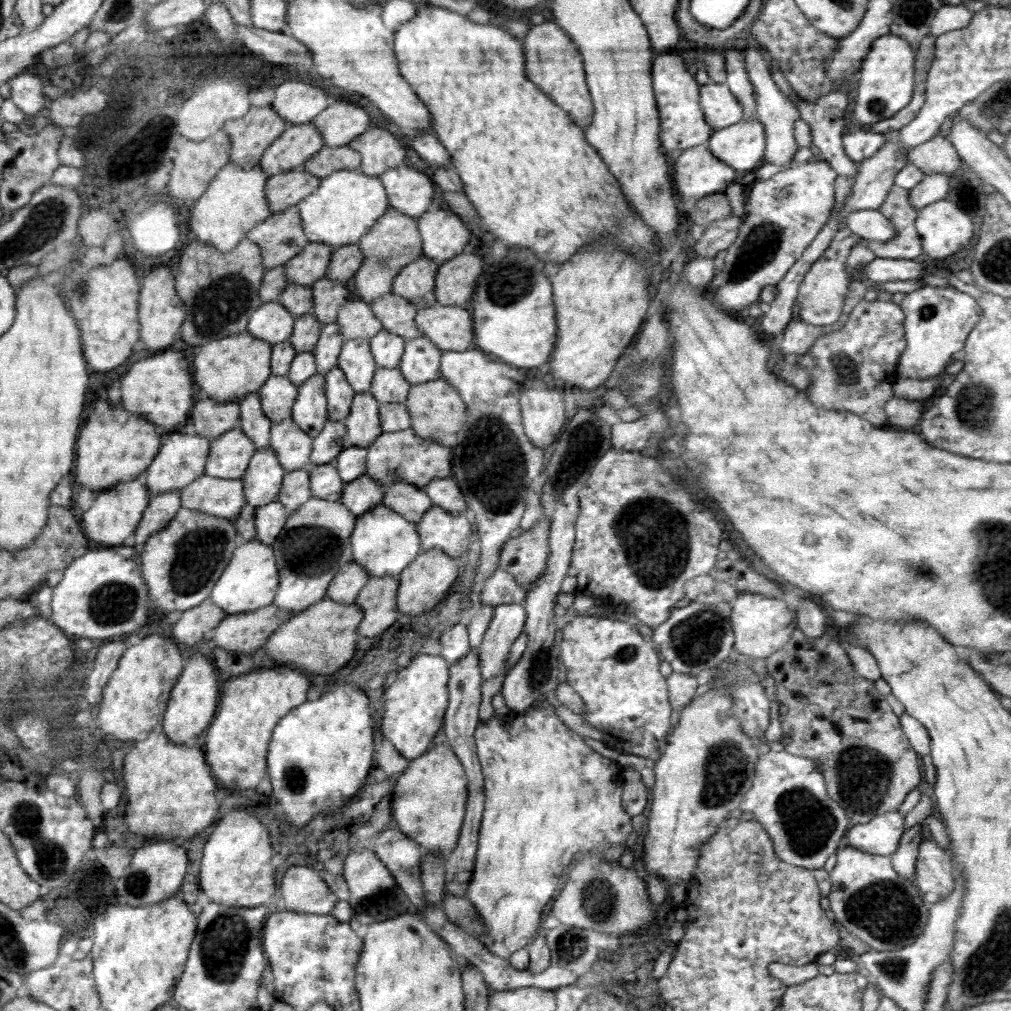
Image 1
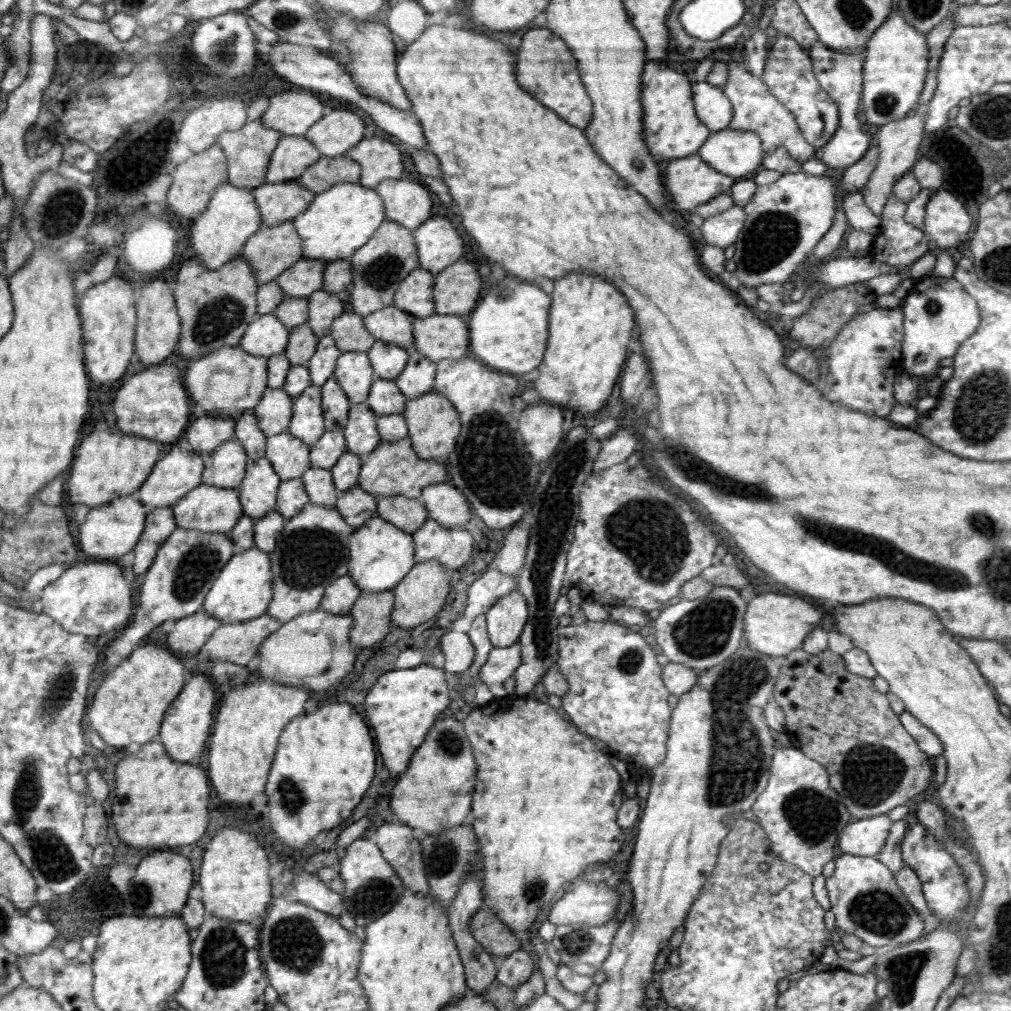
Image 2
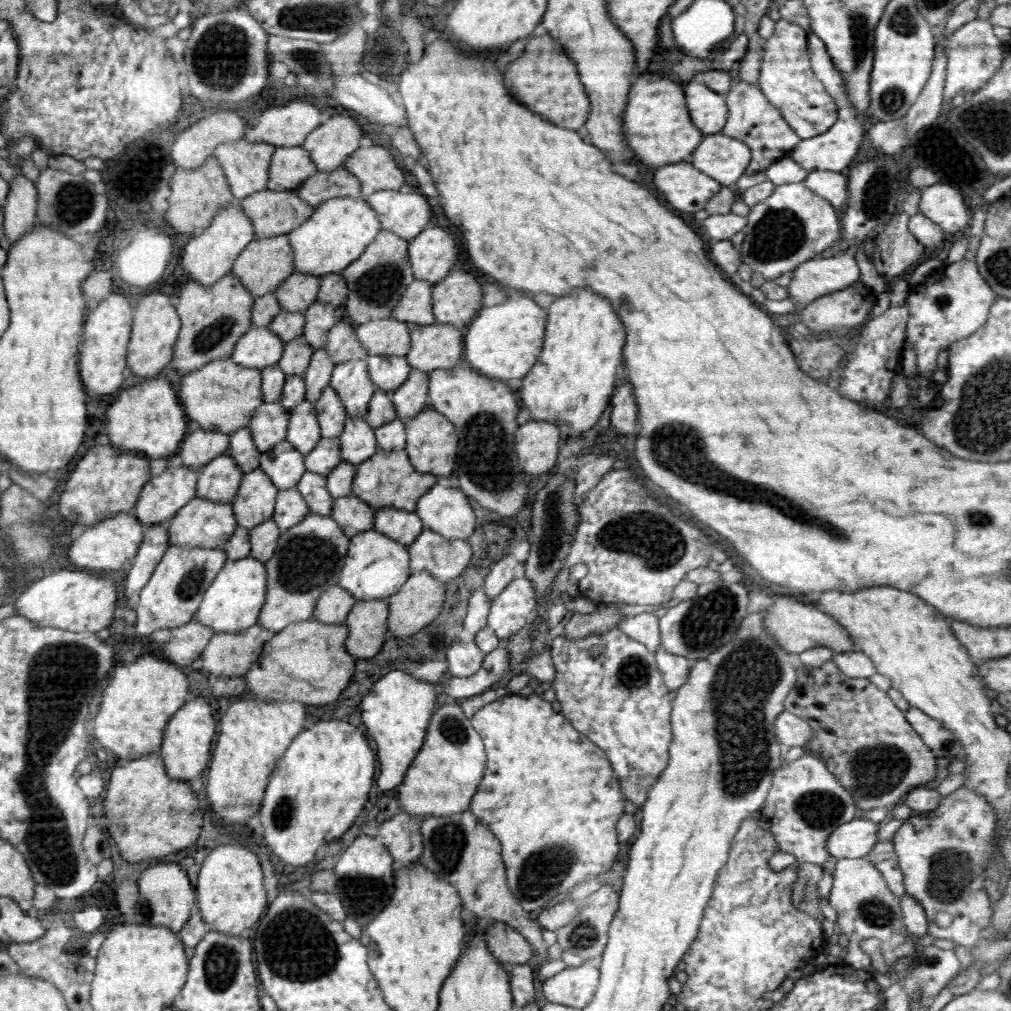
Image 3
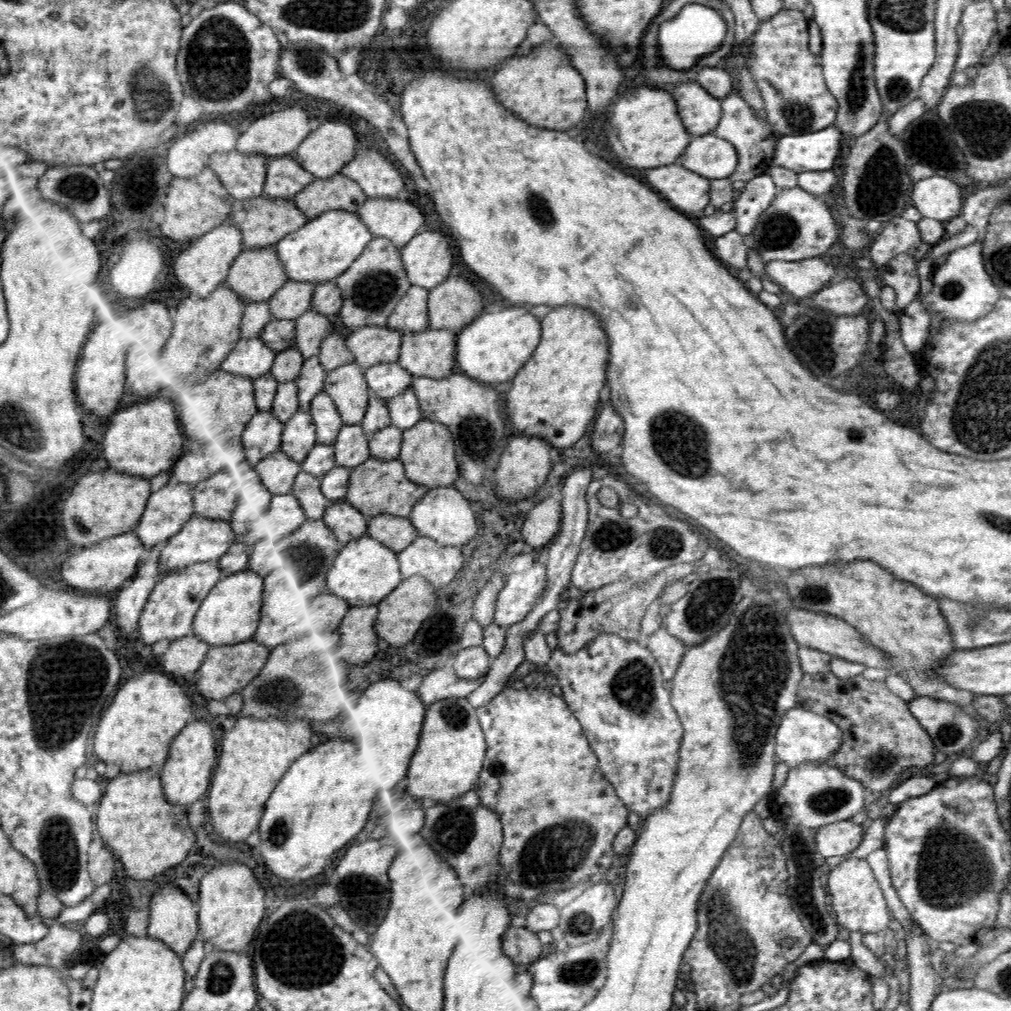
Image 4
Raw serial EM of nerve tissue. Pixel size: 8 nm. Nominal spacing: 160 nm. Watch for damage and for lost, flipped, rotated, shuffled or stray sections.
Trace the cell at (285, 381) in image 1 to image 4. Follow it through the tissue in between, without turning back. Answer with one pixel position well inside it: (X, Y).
(266, 432)

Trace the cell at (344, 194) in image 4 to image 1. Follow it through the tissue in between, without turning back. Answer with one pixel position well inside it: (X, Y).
(331, 160)

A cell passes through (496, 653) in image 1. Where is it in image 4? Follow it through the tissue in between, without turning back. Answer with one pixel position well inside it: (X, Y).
(524, 590)

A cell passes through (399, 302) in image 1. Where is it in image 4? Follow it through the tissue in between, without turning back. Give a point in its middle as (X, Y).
(373, 345)

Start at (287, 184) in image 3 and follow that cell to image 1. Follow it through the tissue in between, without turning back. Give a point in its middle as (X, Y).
(293, 150)

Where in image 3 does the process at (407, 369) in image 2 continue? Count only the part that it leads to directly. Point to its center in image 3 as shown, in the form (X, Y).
(412, 398)

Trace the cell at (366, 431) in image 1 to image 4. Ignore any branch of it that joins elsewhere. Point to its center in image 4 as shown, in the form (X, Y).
(351, 450)

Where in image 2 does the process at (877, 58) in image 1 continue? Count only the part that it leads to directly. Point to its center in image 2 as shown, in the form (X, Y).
(897, 56)

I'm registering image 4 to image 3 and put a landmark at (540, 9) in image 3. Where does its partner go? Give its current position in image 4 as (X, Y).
(538, 5)

